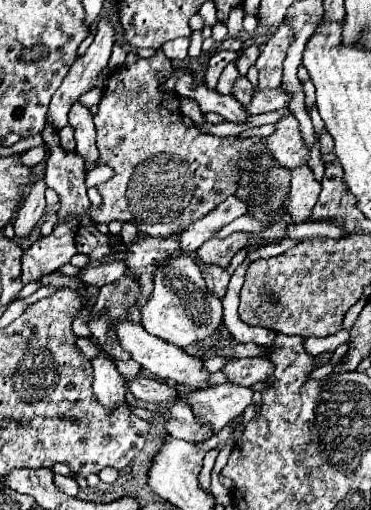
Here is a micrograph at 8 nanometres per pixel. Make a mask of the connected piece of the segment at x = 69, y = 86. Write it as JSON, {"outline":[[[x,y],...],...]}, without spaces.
{"outline":[[[101,19],[101,21],[99,21],[99,31],[97,31],[97,35],[95,35],[95,41],[93,41],[91,47],[87,49],[87,53],[85,53],[83,57],[79,57],[79,59],[71,65],[67,77],[63,79],[61,87],[55,91],[55,95],[53,95],[53,99],[51,99],[47,117],[51,119],[51,123],[55,123],[57,131],[67,125],[67,113],[69,113],[73,101],[77,101],[83,93],[87,93],[87,91],[93,89],[93,87],[103,87],[103,81],[105,81],[103,69],[107,67],[107,61],[109,61],[113,43],[115,43],[115,31],[113,31],[113,27],[111,27],[111,21],[109,21],[109,19]]]}

